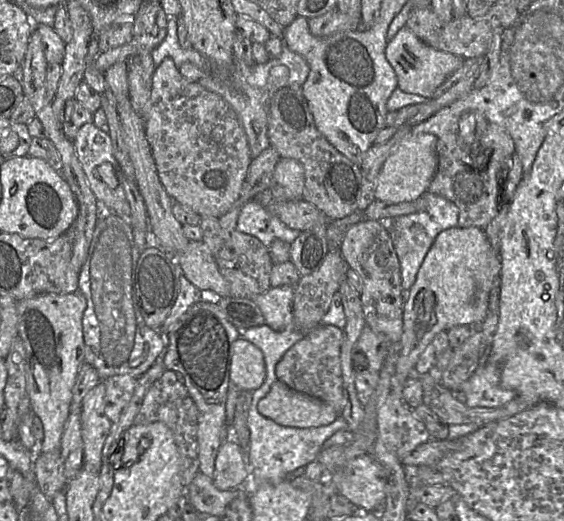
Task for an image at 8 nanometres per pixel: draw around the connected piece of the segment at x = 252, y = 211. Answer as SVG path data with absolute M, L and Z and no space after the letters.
M249 201L242 207L236 228L258 238L268 248L275 239L292 243L301 233L286 226L258 201Z

